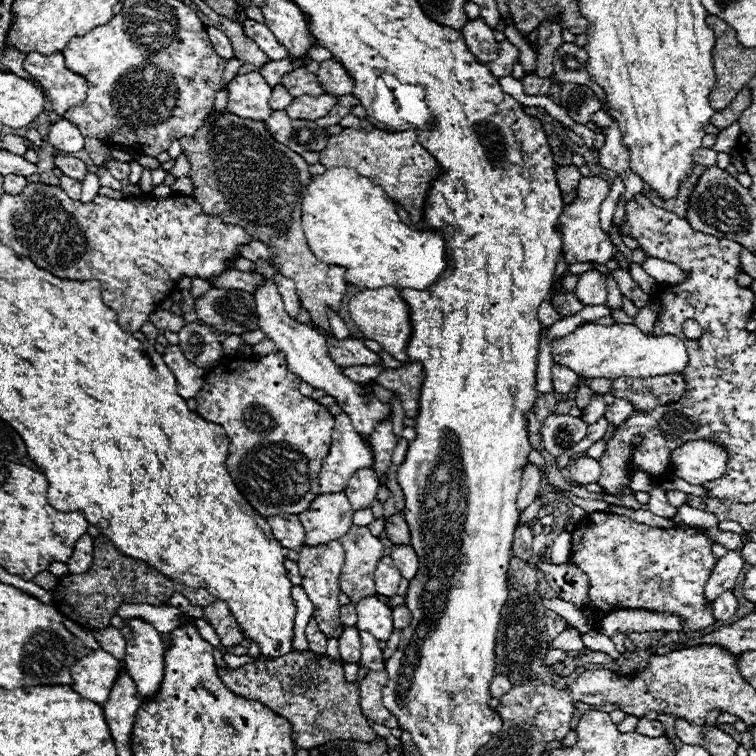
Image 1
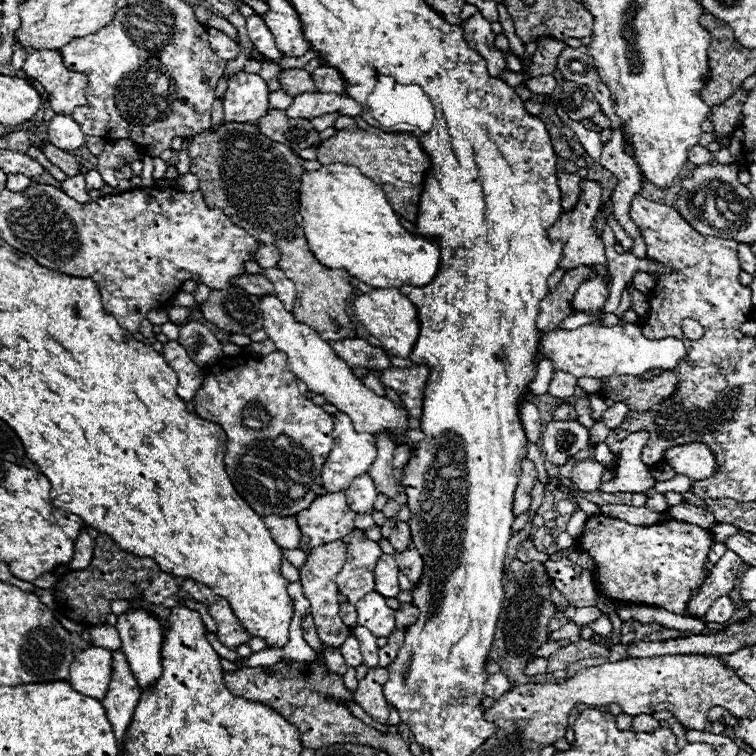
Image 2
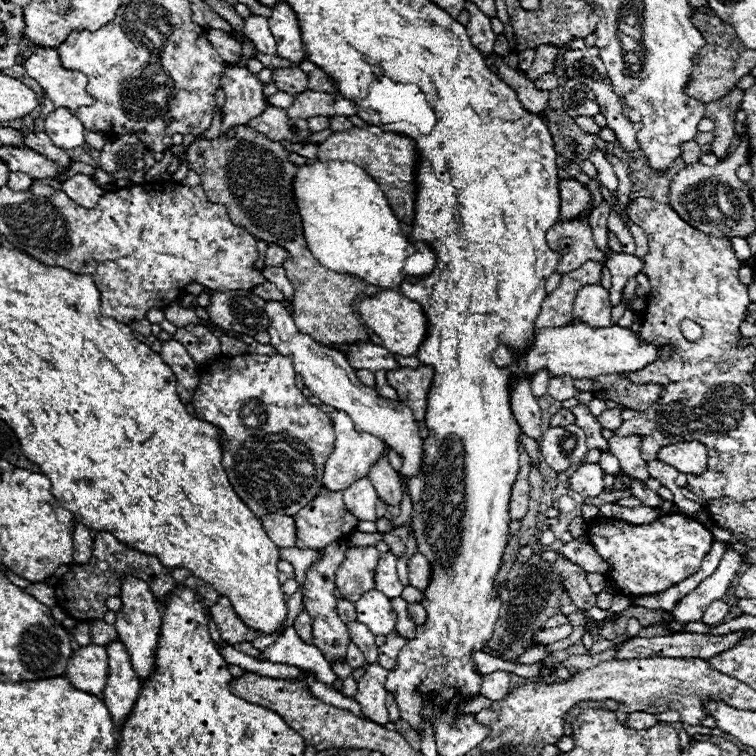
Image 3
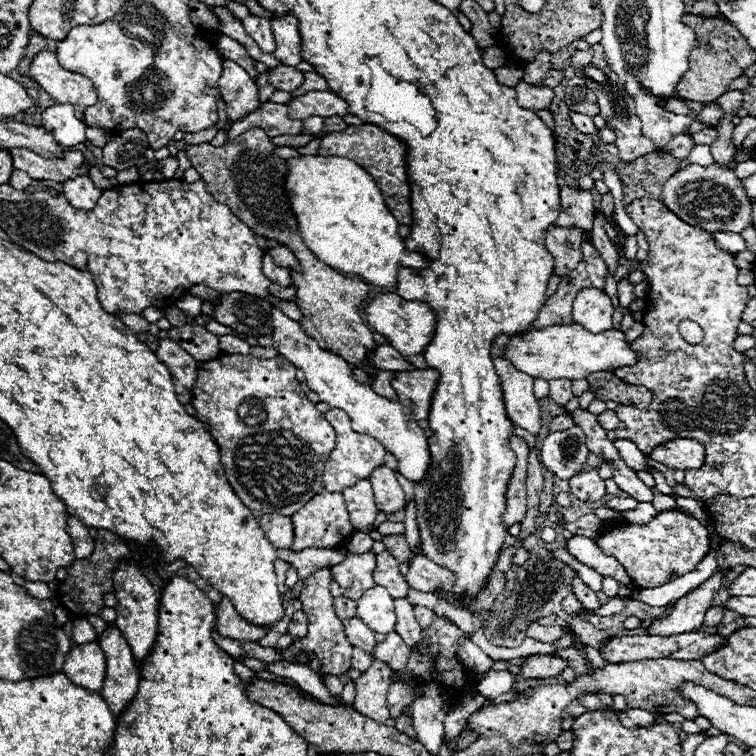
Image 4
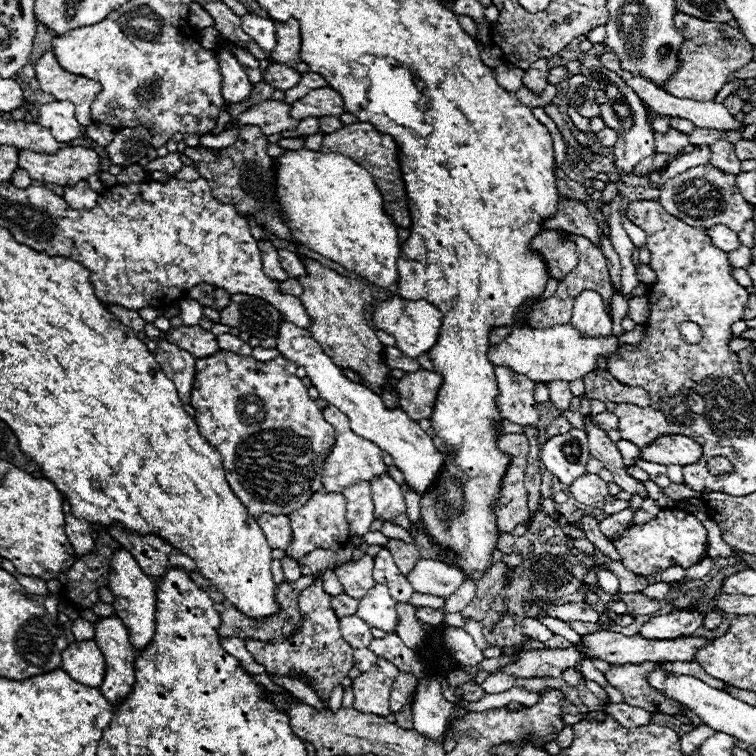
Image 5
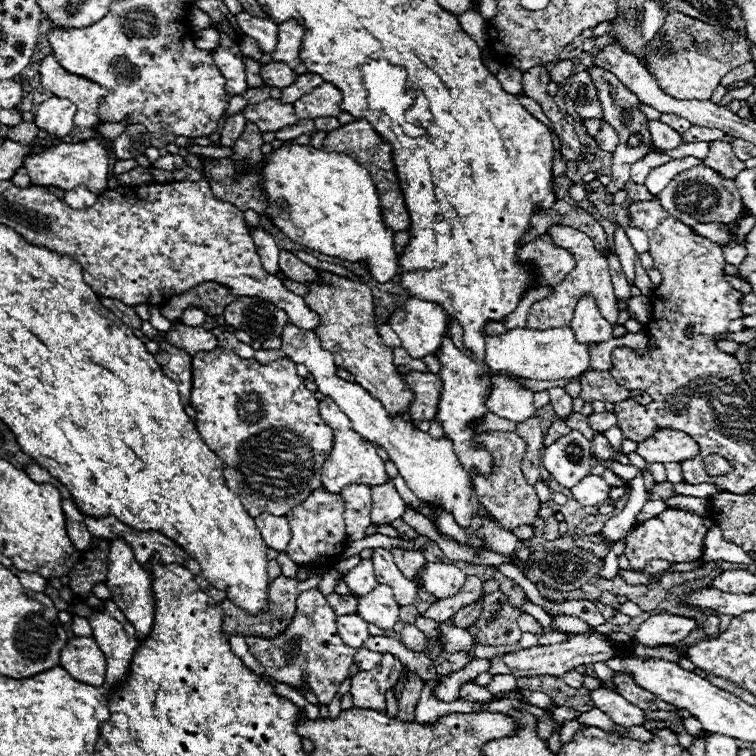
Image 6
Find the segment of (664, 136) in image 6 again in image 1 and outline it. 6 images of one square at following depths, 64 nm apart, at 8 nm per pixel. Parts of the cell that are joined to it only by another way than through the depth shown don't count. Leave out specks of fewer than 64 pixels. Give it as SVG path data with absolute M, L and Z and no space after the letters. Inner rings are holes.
M698 148L698 152L694 152L694 162L702 164L702 166L714 166L716 164L716 154L712 148Z

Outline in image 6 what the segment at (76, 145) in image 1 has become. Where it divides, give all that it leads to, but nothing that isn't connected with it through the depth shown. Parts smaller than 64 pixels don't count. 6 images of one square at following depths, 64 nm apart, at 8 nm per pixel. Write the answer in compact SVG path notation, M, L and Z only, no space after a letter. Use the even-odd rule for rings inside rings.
M52 96L36 106L34 124L38 124L38 128L46 132L54 132L56 136L64 138L74 126L74 114L76 114L76 108L70 100Z

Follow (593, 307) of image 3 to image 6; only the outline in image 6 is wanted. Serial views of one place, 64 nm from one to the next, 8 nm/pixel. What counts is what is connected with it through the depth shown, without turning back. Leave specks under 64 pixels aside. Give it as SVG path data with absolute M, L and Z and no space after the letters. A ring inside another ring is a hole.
M584 296L578 302L570 328L574 332L574 338L582 344L606 342L612 338L612 324L602 318L592 296Z

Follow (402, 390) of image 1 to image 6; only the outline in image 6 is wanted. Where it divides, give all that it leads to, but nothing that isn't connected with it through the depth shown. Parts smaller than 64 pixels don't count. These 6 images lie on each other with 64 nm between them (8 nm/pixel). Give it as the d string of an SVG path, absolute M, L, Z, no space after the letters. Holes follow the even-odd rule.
M410 372L404 376L406 386L416 394L414 404L410 406L410 414L416 422L432 420L438 414L438 400L442 392L442 380L432 372Z

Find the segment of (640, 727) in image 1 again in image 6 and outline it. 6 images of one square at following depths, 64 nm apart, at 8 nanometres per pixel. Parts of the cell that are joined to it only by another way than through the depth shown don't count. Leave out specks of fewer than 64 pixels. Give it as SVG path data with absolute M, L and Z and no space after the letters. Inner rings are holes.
M600 686L596 690L590 690L590 698L594 706L600 708L604 714L608 714L616 724L640 726L646 720L644 712L638 706L630 704L626 698L622 698L618 692L612 692Z

